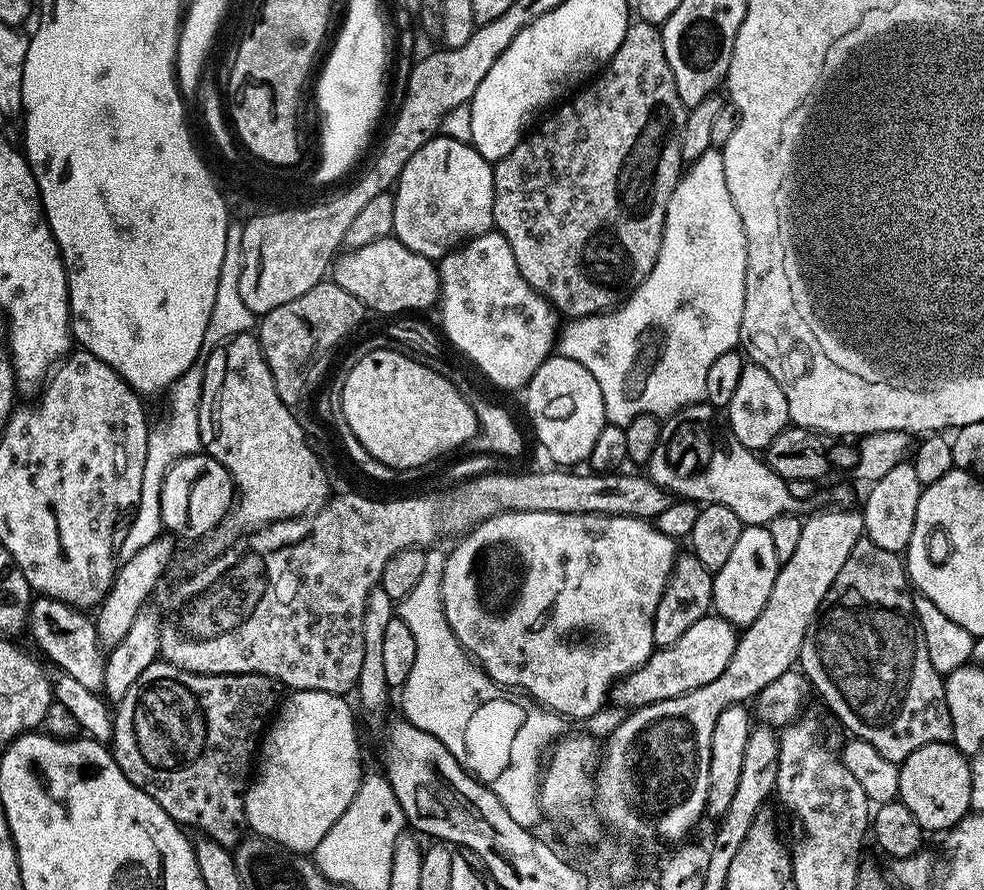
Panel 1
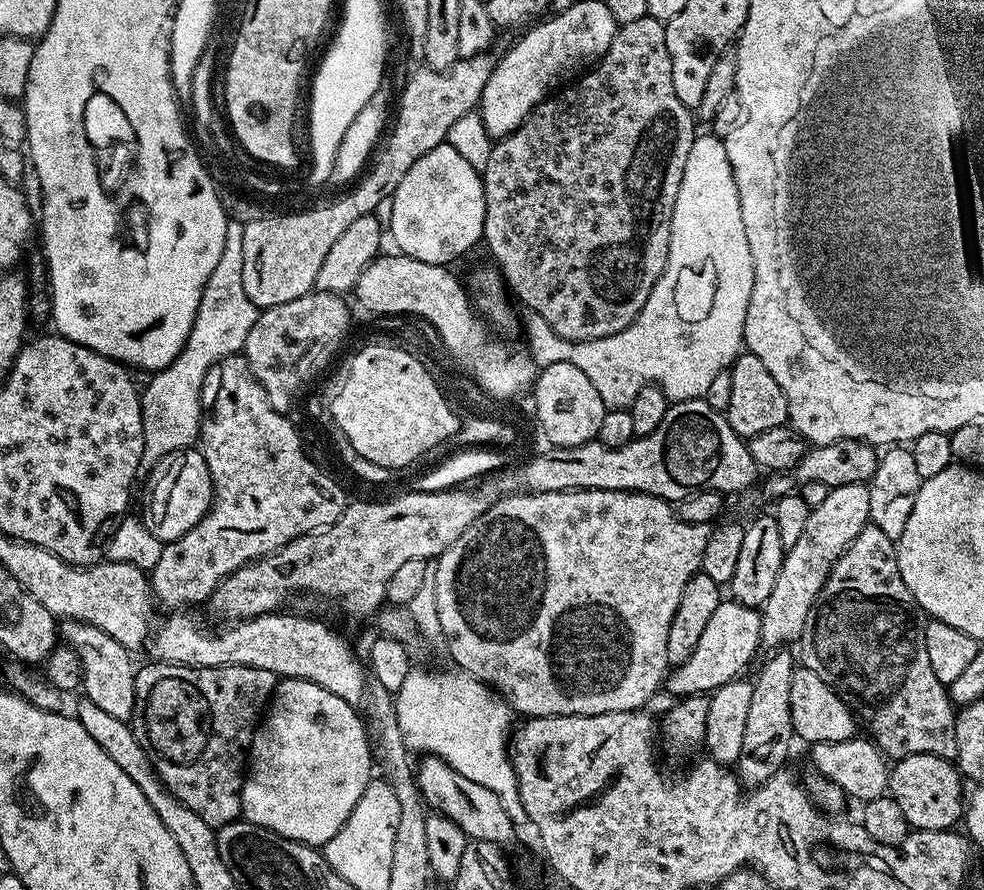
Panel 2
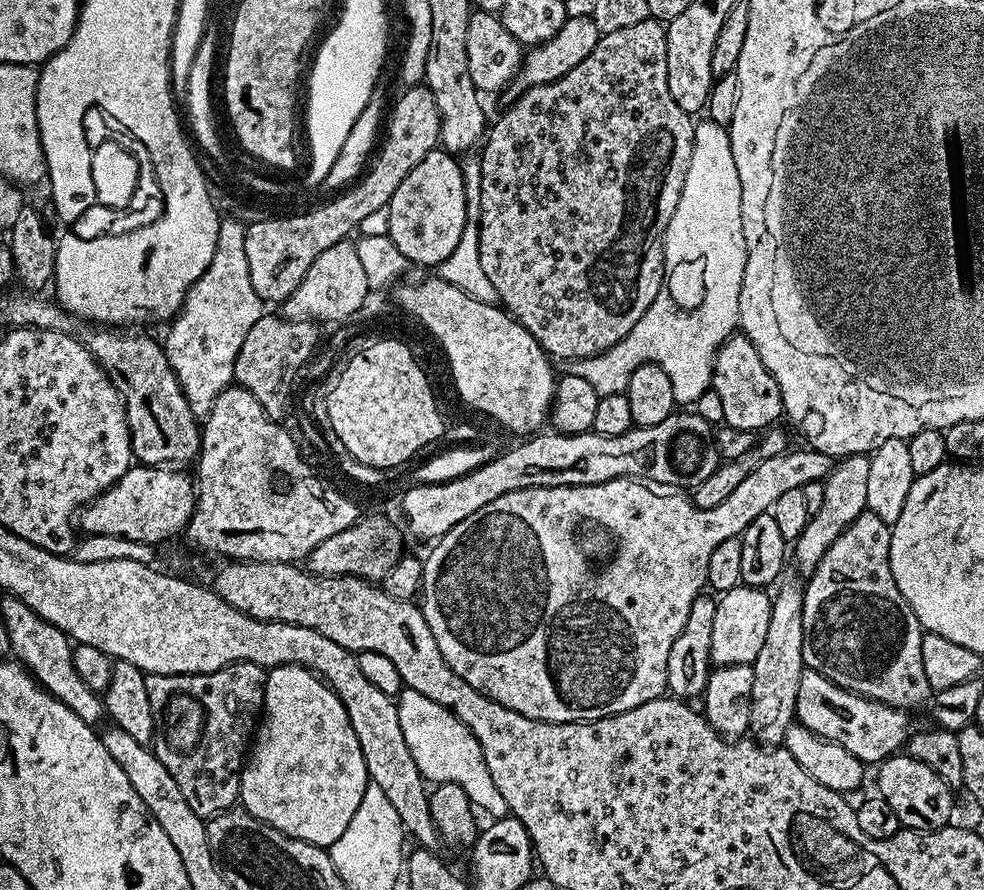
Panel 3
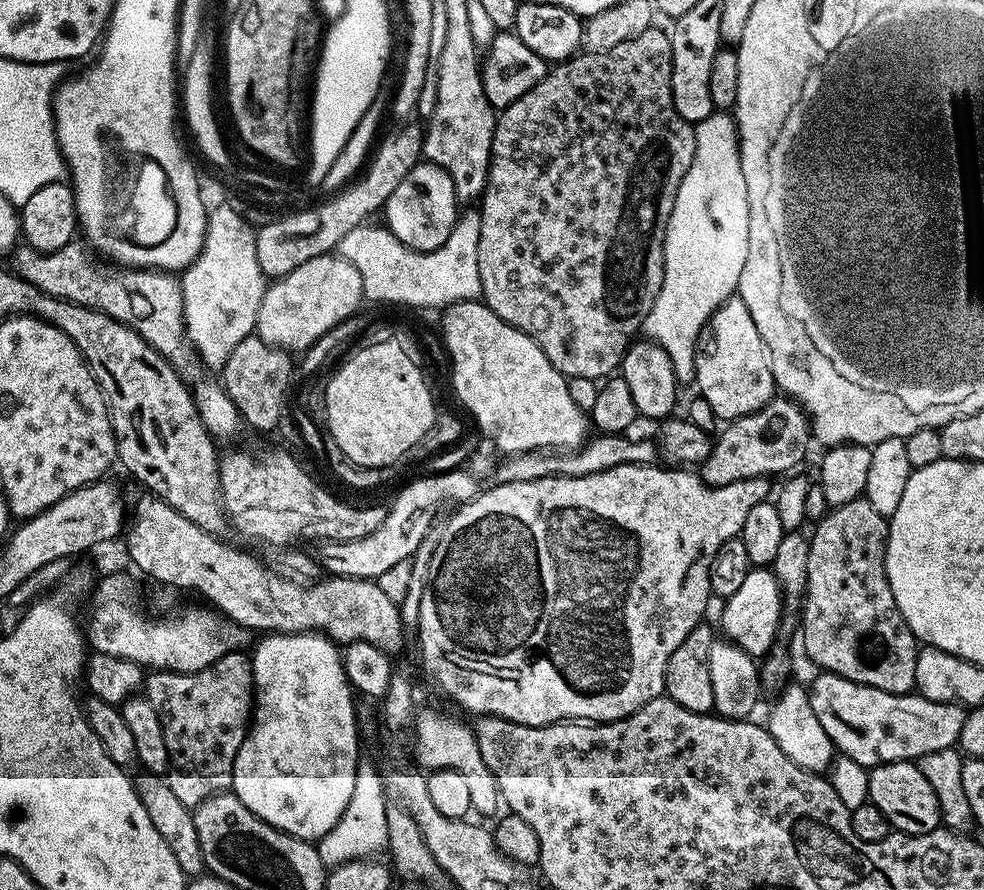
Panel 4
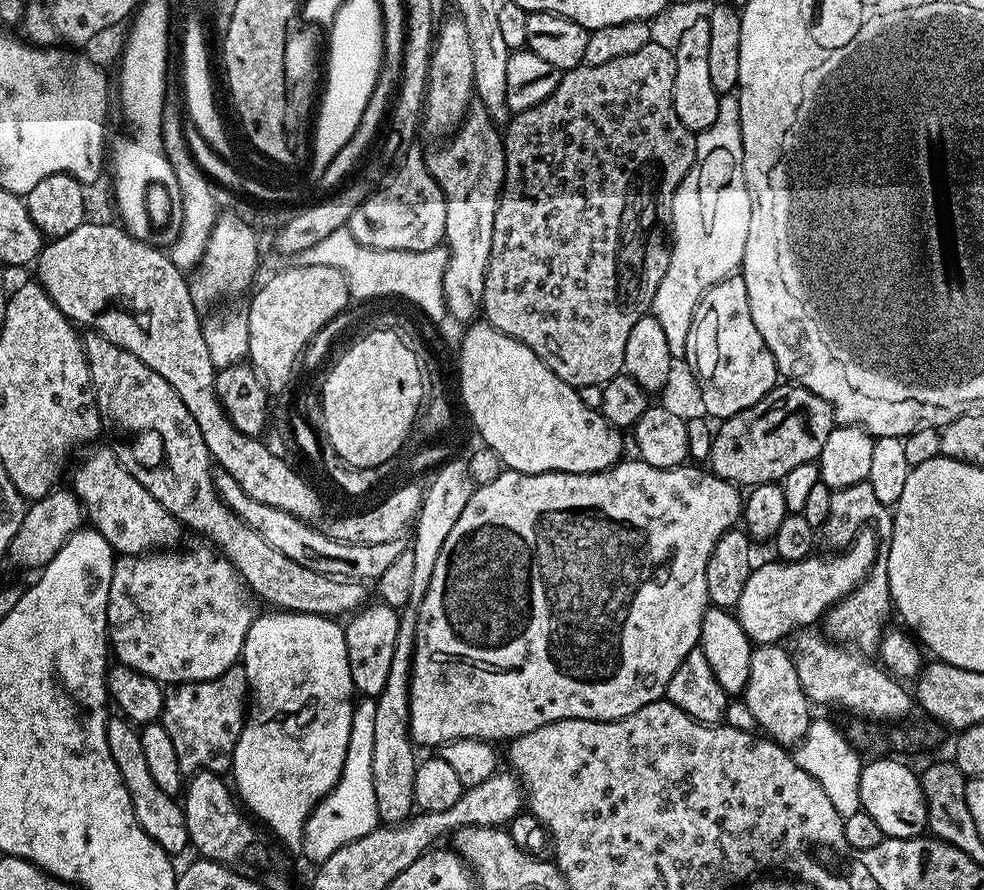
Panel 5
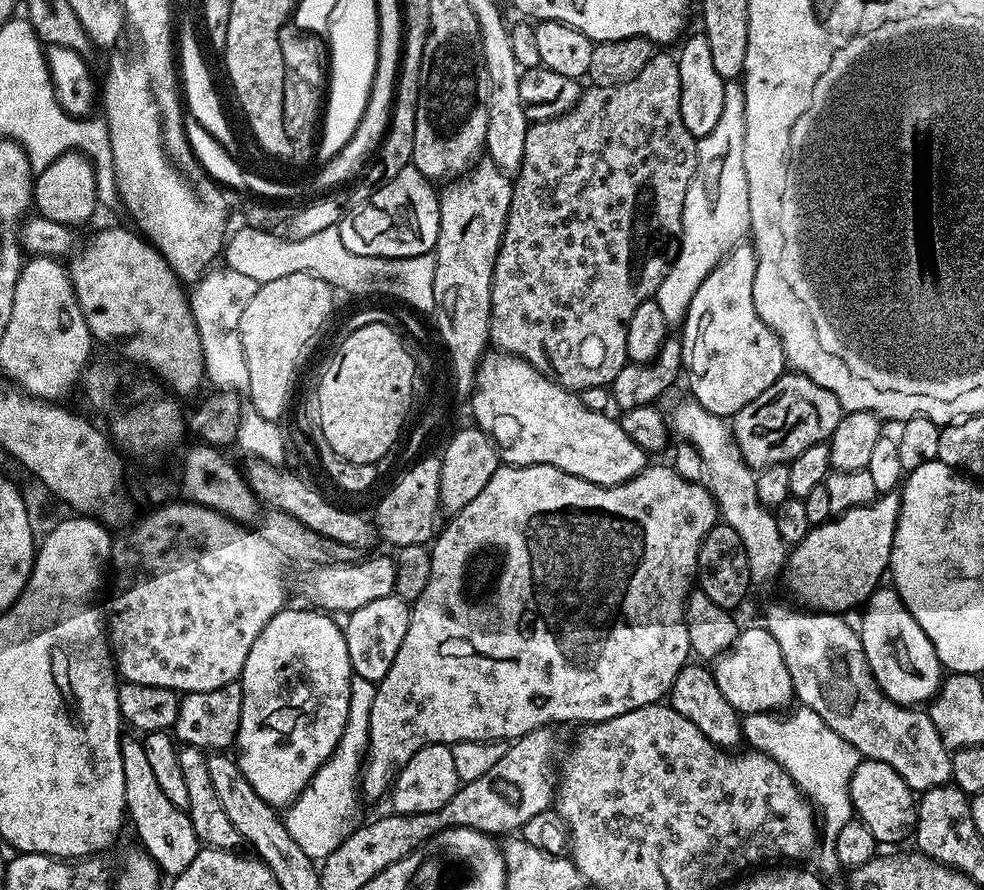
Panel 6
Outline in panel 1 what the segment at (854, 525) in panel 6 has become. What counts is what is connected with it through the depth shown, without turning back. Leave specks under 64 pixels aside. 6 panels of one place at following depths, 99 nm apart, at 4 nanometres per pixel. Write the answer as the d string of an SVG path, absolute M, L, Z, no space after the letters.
M709 614L698 618L674 646L656 648L652 656L638 670L624 676L612 685L611 703L621 704L624 710L635 710L666 698L686 694L695 688L706 686L726 670L736 649L737 629L721 616Z

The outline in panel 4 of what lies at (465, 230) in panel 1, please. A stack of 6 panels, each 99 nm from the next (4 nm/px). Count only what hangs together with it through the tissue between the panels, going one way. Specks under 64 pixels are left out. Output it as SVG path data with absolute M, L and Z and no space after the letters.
M421 162L402 178L398 190L390 194L382 209L383 223L406 246L419 252L429 252L450 238L458 219L458 201L450 174L437 164Z

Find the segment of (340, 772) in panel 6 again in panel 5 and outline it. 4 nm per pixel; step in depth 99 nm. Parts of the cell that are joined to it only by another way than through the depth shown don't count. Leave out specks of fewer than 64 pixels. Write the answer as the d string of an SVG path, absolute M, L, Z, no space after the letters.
M360 698L355 701L352 710L352 721L350 722L350 742L346 750L346 762L342 768L342 774L338 782L326 795L320 797L314 809L308 816L304 827L304 838L302 841L302 853L308 860L313 860L313 865L319 866L334 850L342 850L350 842L370 834L380 824L378 814L378 802L374 802L374 770L372 769L372 755L374 754L374 710L375 699Z

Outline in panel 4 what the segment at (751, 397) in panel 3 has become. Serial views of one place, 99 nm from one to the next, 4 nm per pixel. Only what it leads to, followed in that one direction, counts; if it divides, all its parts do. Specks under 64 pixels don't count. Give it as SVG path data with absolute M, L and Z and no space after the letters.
M738 298L730 299L718 308L709 320L696 353L694 384L700 387L699 395L706 402L710 402L710 408L720 422L731 422L746 414L754 414L777 395L772 358L768 354L766 342L762 342L762 334L758 334L758 326L754 326L754 318L750 318L750 310L746 310L746 302Z

